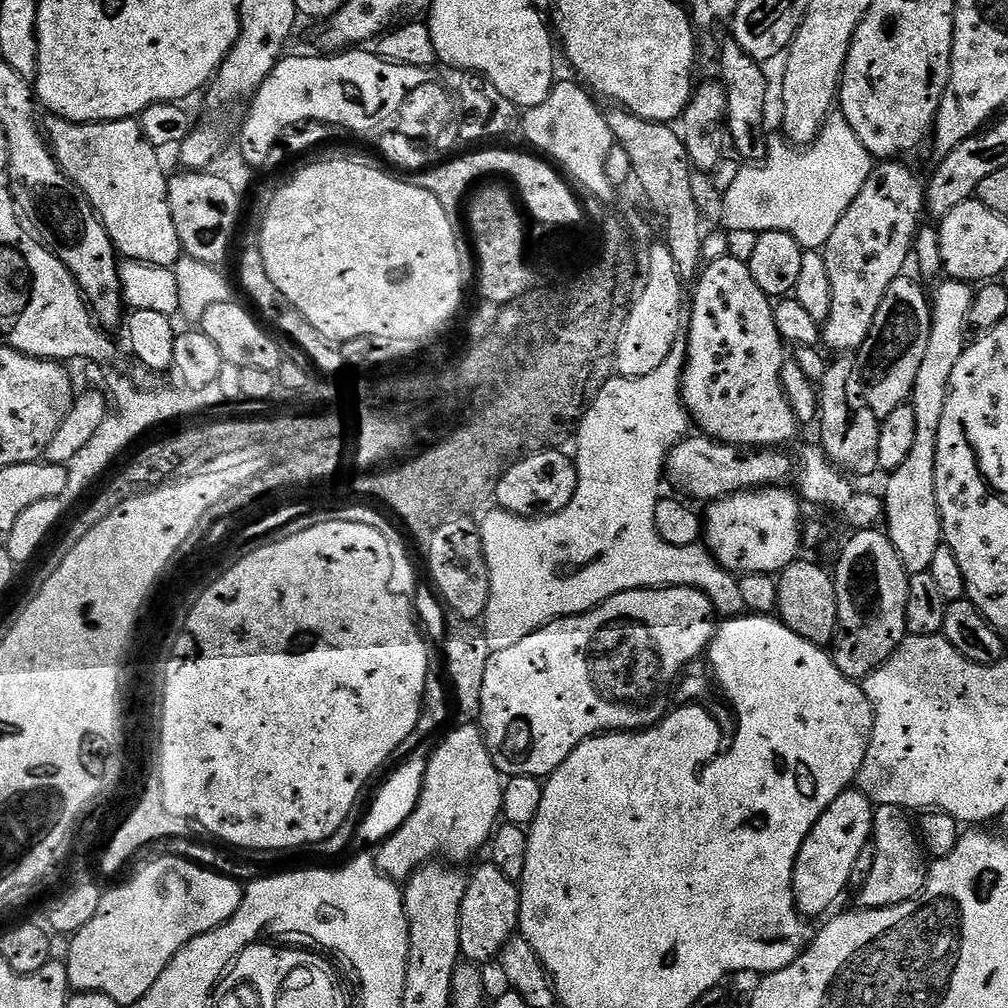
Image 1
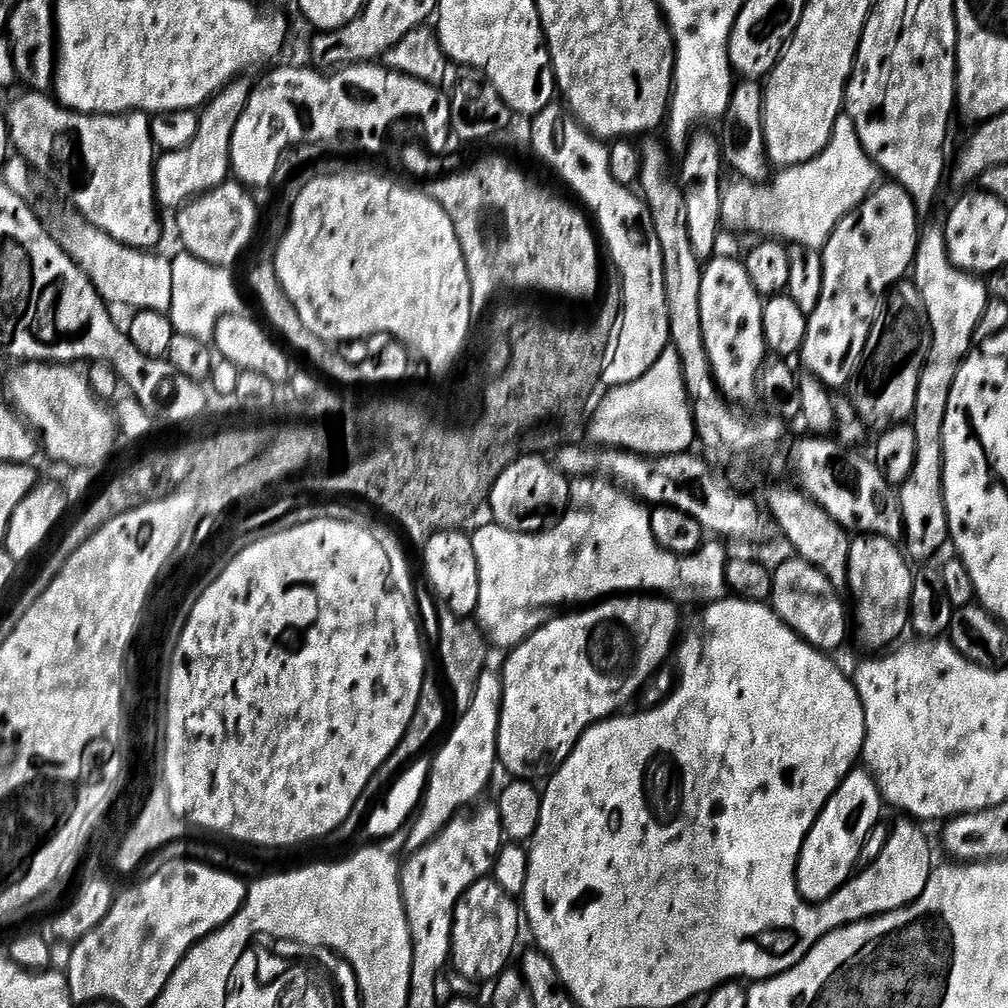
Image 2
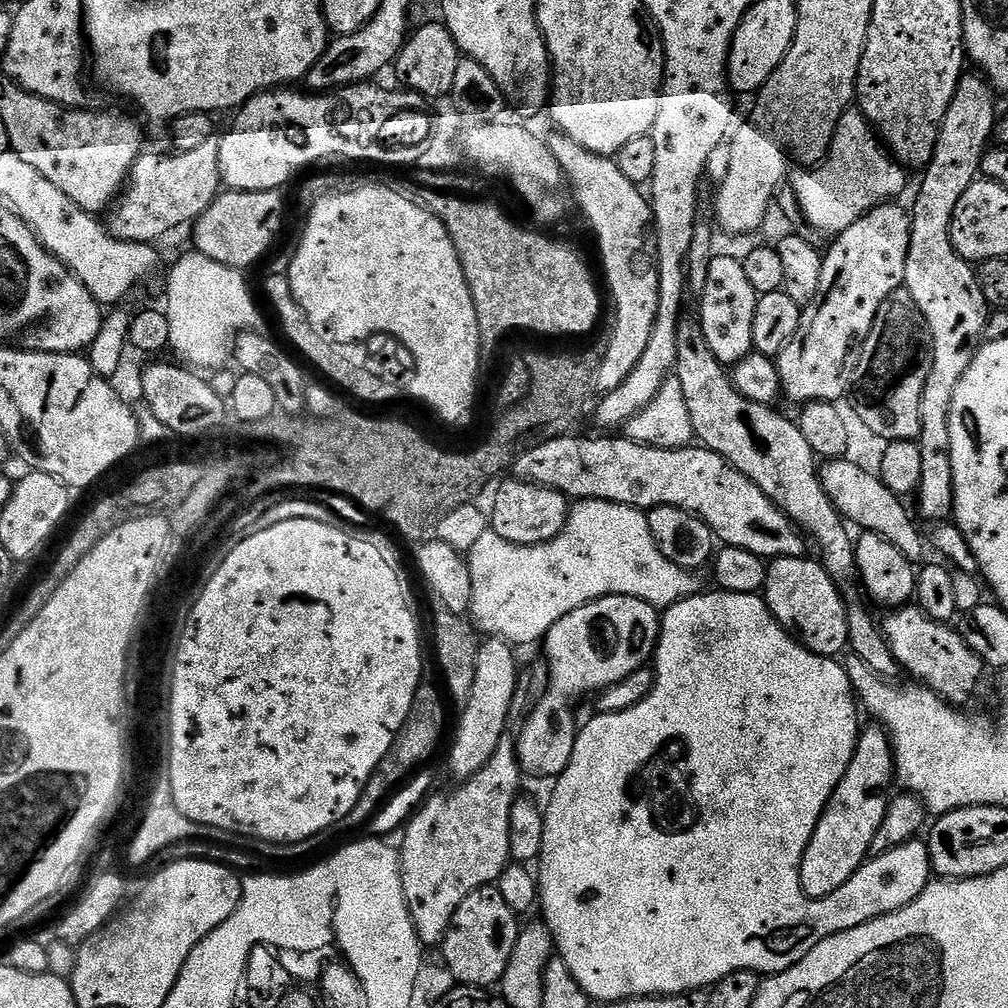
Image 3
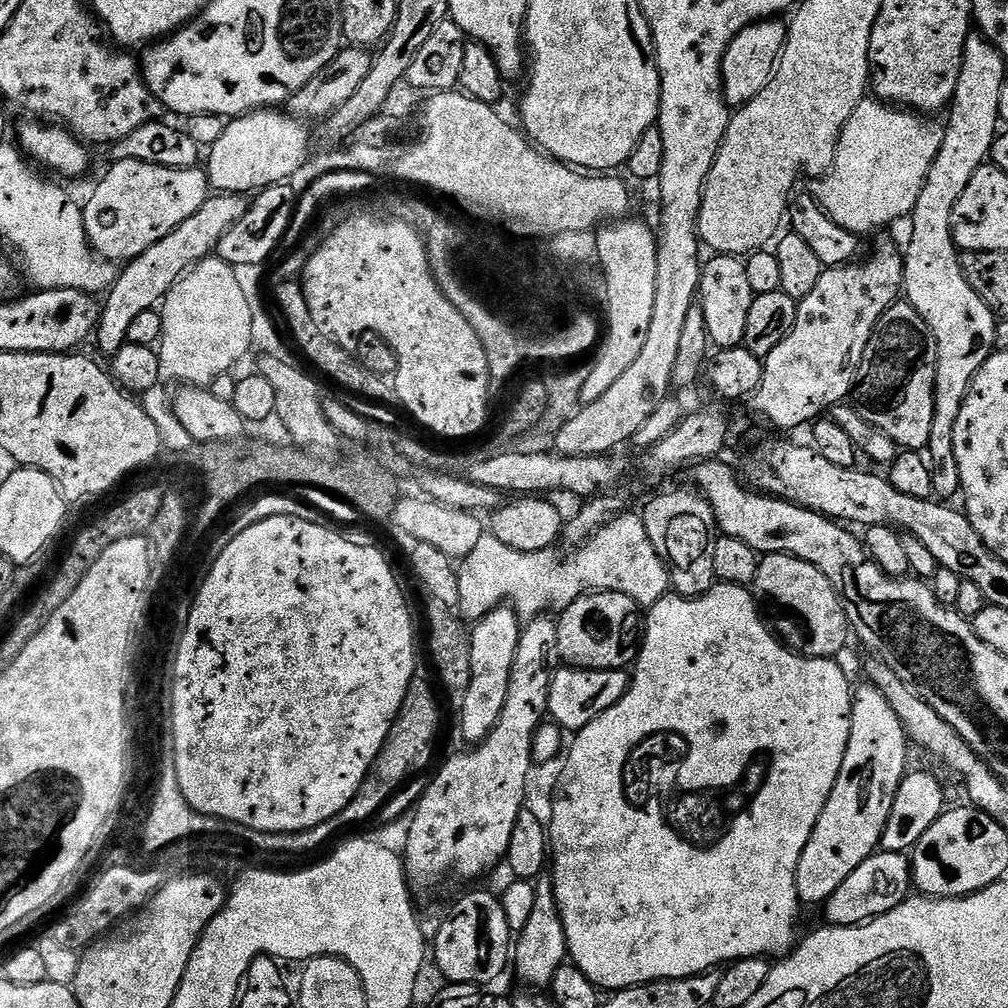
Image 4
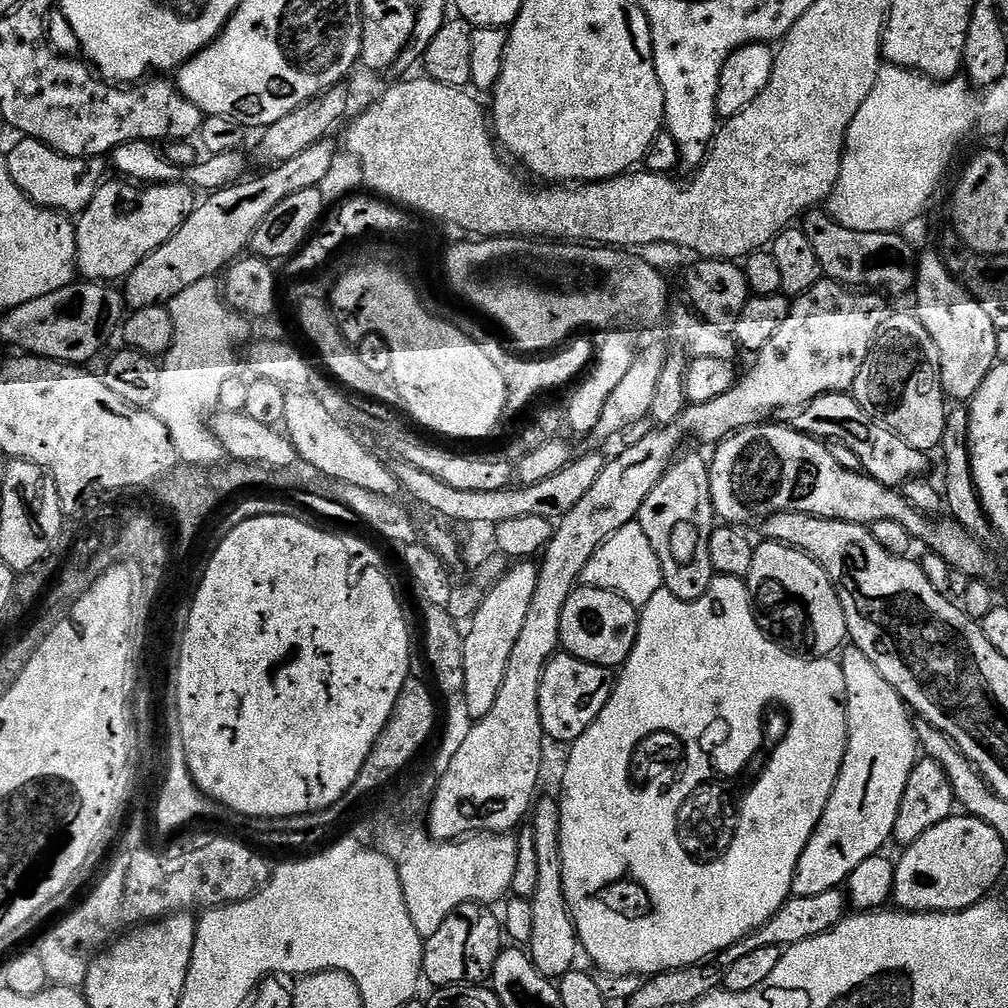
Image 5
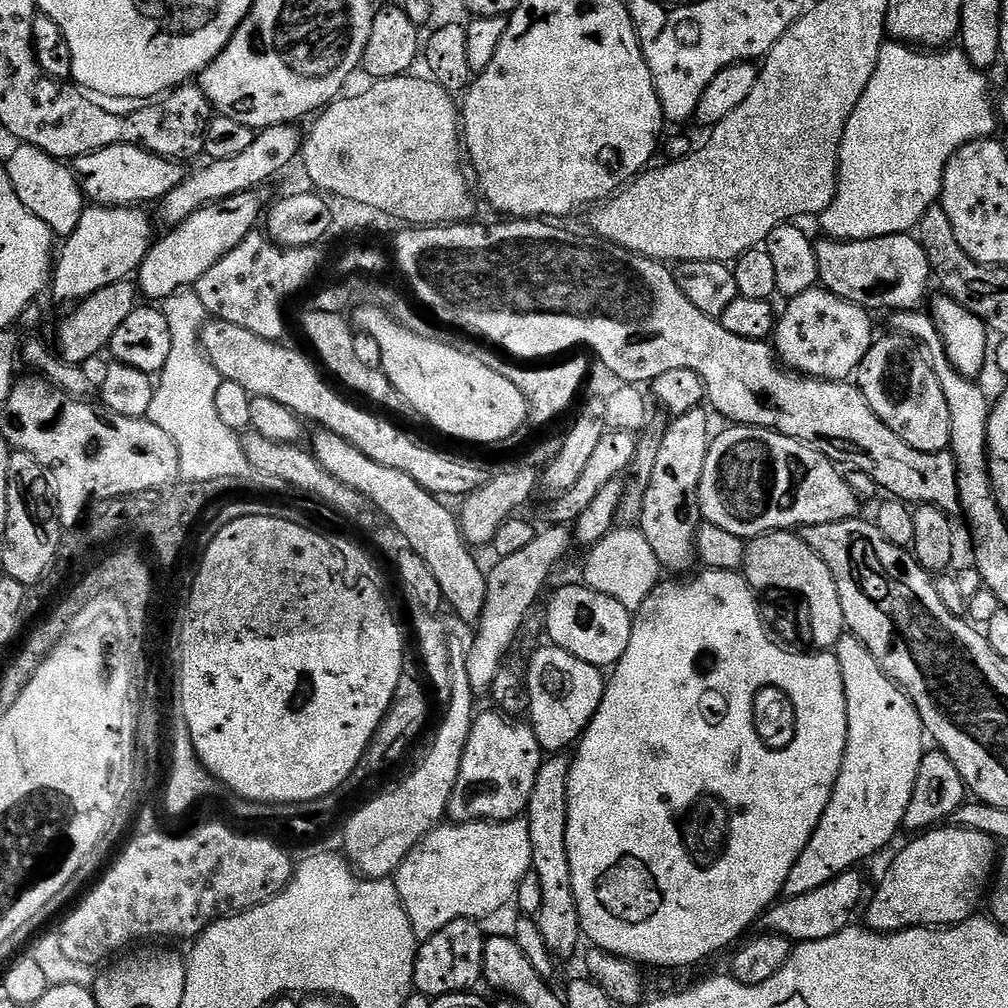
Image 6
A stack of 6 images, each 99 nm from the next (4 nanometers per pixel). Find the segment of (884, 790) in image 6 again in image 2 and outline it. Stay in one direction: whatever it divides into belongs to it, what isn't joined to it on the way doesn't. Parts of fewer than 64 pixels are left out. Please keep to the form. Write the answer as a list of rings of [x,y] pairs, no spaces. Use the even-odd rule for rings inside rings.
[[[853,770],[844,779],[842,786],[838,786],[836,793],[828,799],[826,806],[818,814],[818,818],[800,851],[798,866],[796,867],[796,885],[803,900],[807,900],[810,904],[818,904],[822,900],[828,900],[837,895],[843,889],[840,887],[851,878],[852,871],[858,868],[862,846],[874,830],[874,826],[881,823],[880,811],[885,811],[885,808],[886,805],[880,795],[880,787],[876,785],[876,779],[872,777],[871,772]]]

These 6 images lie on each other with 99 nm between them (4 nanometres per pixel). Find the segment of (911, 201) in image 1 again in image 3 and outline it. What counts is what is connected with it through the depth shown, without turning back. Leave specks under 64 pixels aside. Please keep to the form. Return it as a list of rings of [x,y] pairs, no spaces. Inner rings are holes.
[[[889,202],[864,212],[854,226],[846,226],[846,230],[835,233],[828,252],[823,253],[822,282],[818,282],[818,294],[809,304],[803,305],[800,314],[798,334],[790,338],[790,342],[781,350],[778,363],[780,366],[780,386],[785,397],[803,406],[812,401],[836,401],[849,395],[850,387],[858,372],[860,352],[864,348],[866,338],[874,326],[874,318],[878,314],[878,306],[890,298],[904,283],[906,274],[906,258],[910,250],[910,234],[912,218],[907,211],[899,208],[899,203]]]

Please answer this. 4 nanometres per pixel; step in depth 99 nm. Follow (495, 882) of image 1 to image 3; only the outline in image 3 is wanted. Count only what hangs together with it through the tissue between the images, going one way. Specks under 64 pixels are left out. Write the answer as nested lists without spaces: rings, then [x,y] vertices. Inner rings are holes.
[[[499,887],[475,888],[465,898],[462,906],[458,906],[442,941],[448,972],[456,979],[457,985],[482,989],[499,985],[504,977],[506,962],[510,962],[514,942],[520,937],[521,925],[516,924],[516,920],[517,913],[506,906],[506,898],[502,898]]]

